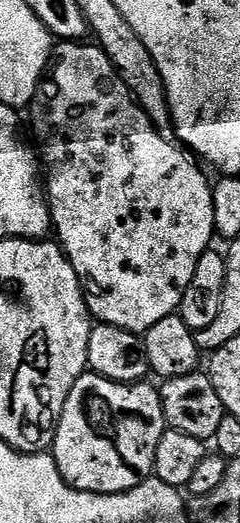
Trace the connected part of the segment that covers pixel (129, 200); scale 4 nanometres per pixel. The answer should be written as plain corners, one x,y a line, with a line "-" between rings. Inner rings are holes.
61,43
54,48
51,64
45,76
37,84
33,101
27,106
27,113
29,113
30,123
33,124
33,133
37,136
36,148
39,150
40,160
44,164
46,161
47,164
53,165
49,173
47,169
47,200
51,225
55,230
56,240
65,250
71,267
75,267
77,277
81,280
81,289
85,293
85,306
89,308
90,314
100,324
119,327
123,331
131,331
138,335
143,335
148,329
155,327
159,319
174,316
180,310
181,300
187,291
187,283
191,283
191,275
195,275
195,263
199,263
201,256
210,248
209,240
215,237
213,185
205,178
204,171
200,169
202,166
184,148
163,139
161,132
154,127
149,116
138,107
130,95
129,88
118,75
111,59
96,43

